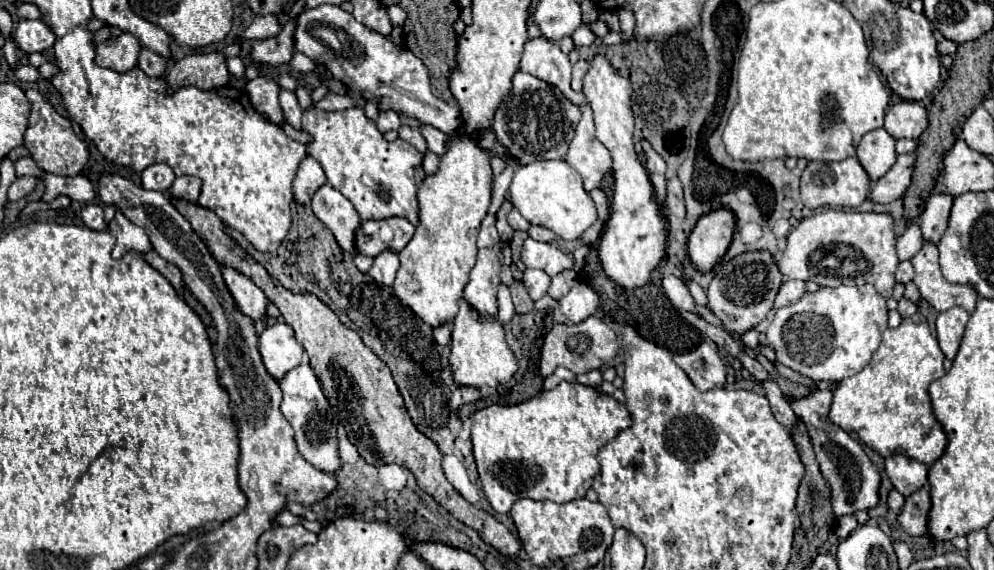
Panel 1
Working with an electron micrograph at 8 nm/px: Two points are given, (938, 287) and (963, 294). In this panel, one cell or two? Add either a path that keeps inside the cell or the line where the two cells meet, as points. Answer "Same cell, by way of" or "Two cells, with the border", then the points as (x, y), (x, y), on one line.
Same cell, by way of (951, 290)

